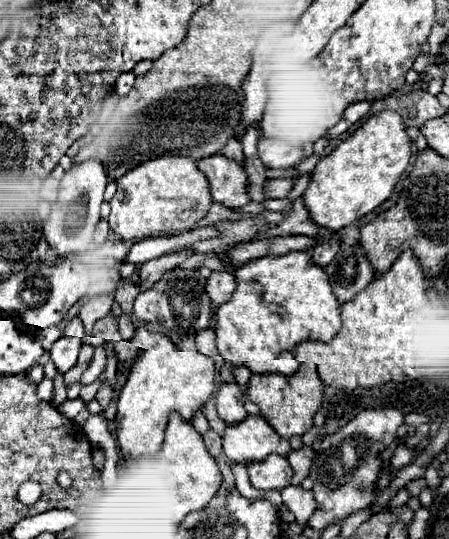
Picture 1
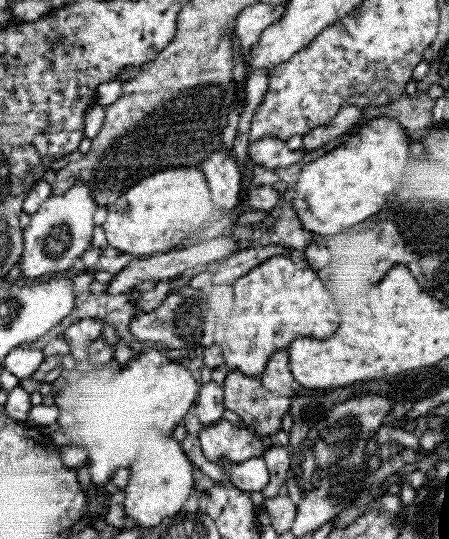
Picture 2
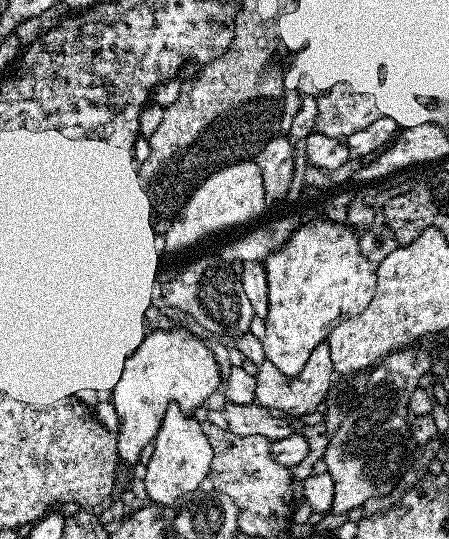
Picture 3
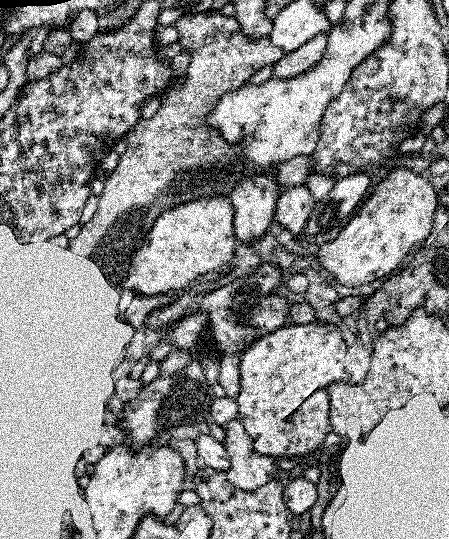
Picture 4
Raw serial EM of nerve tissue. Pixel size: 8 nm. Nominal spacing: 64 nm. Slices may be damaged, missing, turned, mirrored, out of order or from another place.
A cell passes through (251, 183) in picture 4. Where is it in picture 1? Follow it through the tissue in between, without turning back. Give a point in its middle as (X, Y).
(228, 178)

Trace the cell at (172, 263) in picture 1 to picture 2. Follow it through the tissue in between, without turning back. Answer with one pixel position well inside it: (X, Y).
(151, 300)

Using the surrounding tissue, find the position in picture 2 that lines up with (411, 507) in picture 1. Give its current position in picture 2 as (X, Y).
(391, 497)

